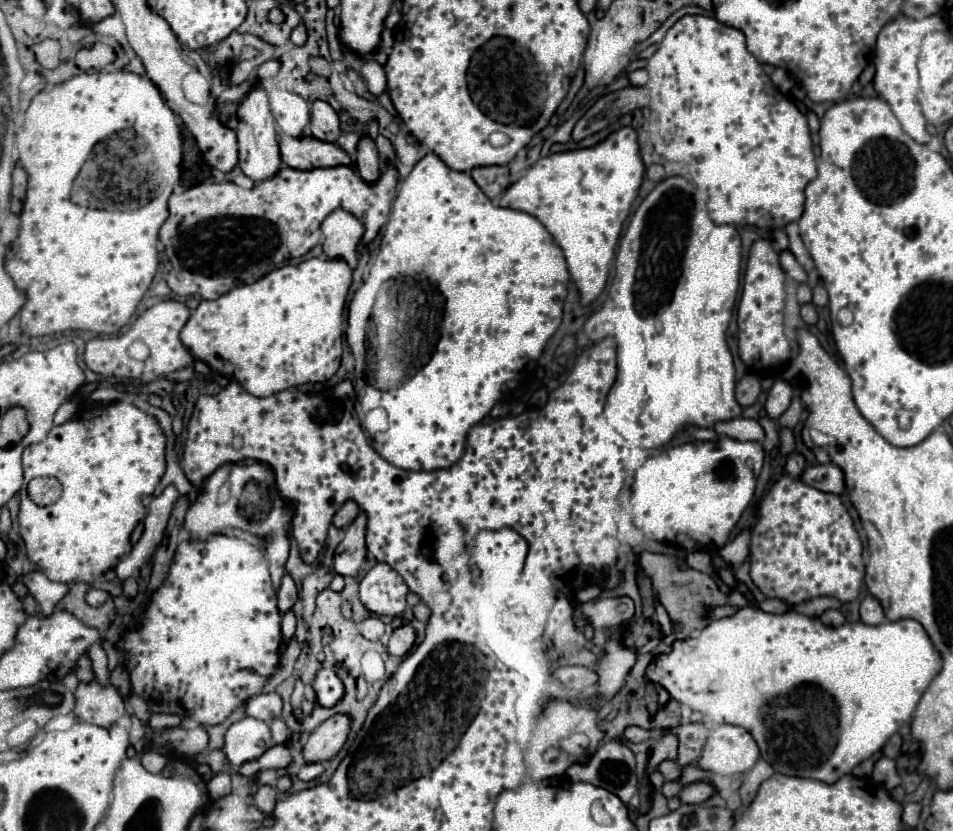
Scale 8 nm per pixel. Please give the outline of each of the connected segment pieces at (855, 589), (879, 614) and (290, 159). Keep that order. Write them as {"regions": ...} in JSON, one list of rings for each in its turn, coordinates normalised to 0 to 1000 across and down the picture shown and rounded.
{"regions":[[[[816,575],[802,597],[797,626],[789,638],[787,693],[802,717],[827,727],[842,727],[856,717],[875,717],[881,724],[898,722],[907,696],[905,652],[884,602],[842,578]]],[[[909,717],[902,727],[902,746],[907,751],[913,751],[913,753],[921,753],[921,751],[928,751],[930,744],[928,744],[928,736],[925,736],[925,729],[919,720],[915,717]]],[[[298,164],[294,171],[294,185],[296,195],[302,202],[311,202],[311,205],[369,200],[367,188],[359,178],[323,164],[317,166]]]]}

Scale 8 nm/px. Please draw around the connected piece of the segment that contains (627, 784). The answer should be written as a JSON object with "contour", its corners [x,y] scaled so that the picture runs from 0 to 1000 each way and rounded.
{"contour":[[[648,890],[630,895],[627,903],[617,912],[617,917],[600,919],[594,927],[594,934],[600,941],[617,941],[636,948],[655,968],[659,968],[669,946],[665,907],[657,895]]]}

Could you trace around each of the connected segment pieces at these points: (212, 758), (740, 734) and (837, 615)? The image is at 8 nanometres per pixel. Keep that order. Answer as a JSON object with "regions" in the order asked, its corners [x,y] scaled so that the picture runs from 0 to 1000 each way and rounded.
{"regions":[[[[227,903],[227,905],[216,907],[216,910],[214,910],[214,917],[220,919],[220,924],[222,924],[225,929],[237,929],[237,927],[243,927],[243,922],[239,919],[237,910],[233,907],[233,903]]],[[[758,871],[743,886],[730,919],[749,931],[776,931],[787,927],[795,912],[797,903],[781,876]]],[[[867,734],[860,746],[867,751],[867,753],[884,753],[886,751],[886,739],[881,734]]]]}

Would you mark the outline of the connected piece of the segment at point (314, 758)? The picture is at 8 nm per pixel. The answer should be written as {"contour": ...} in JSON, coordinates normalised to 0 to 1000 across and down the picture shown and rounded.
{"contour":[[[350,859],[348,864],[340,866],[321,890],[319,895],[319,915],[321,917],[340,917],[350,912],[357,900],[361,898],[365,881],[367,881],[365,864],[361,859]]]}

